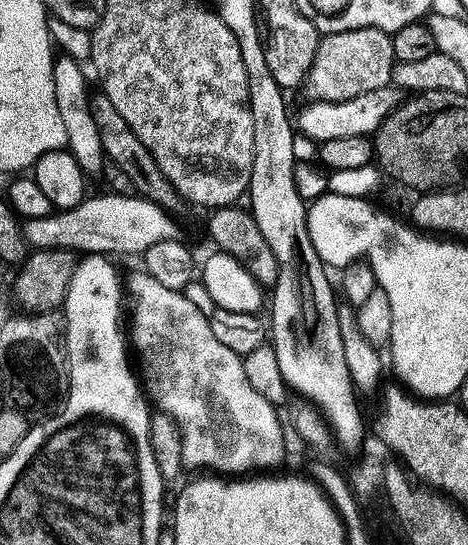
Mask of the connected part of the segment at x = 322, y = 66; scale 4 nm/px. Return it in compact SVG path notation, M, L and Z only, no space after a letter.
M377 27L324 36L315 61L303 80L306 100L314 103L347 102L390 86L393 82L393 69L398 62L393 38Z

